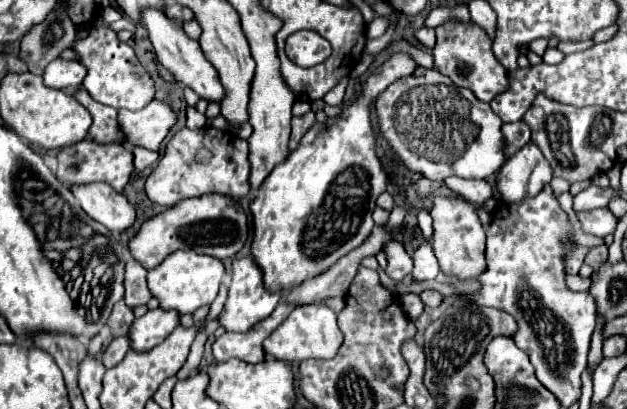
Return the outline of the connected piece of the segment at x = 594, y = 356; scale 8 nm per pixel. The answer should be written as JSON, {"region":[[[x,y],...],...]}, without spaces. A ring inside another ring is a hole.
{"region":[[[598,318],[598,328],[592,336],[592,346],[590,346],[590,354],[588,354],[588,368],[590,372],[594,372],[598,368],[598,364],[602,362],[602,338],[600,338],[600,326],[604,326],[604,320]]]}

